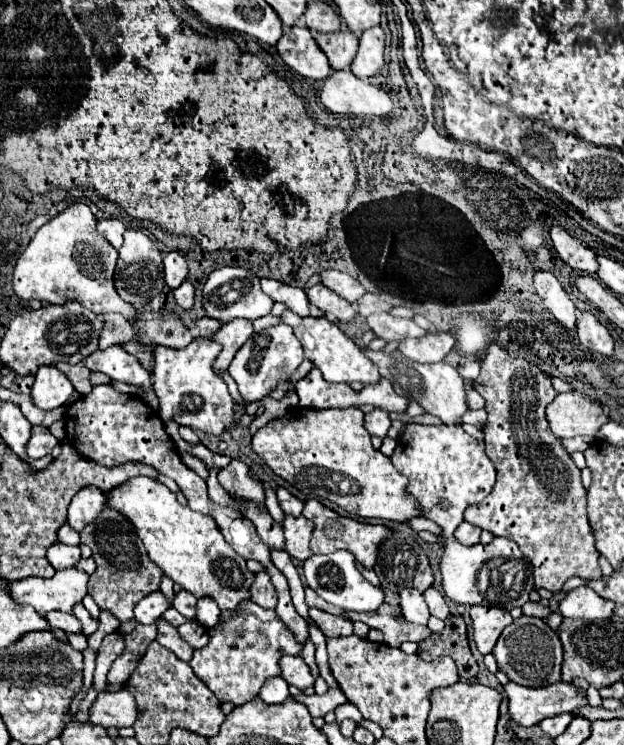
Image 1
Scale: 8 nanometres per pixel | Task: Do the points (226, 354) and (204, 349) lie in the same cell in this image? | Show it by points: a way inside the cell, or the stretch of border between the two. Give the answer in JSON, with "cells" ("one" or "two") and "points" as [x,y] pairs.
{"cells":"two","points":[[211,338],[211,340],[222,346],[222,350],[213,364],[213,370],[224,380],[228,389]]}

